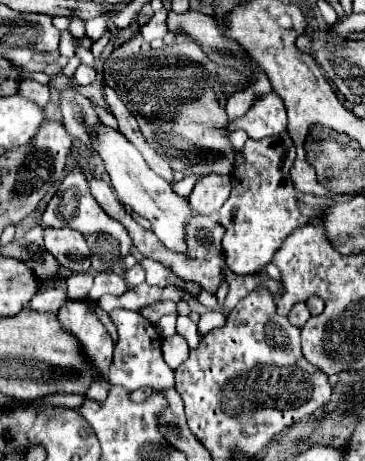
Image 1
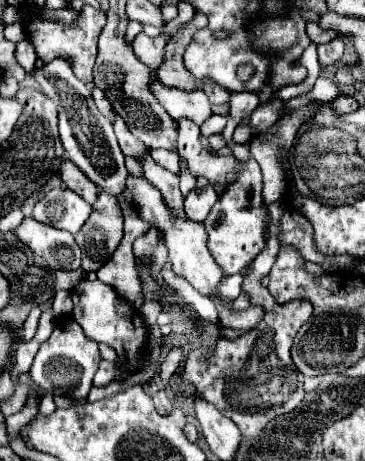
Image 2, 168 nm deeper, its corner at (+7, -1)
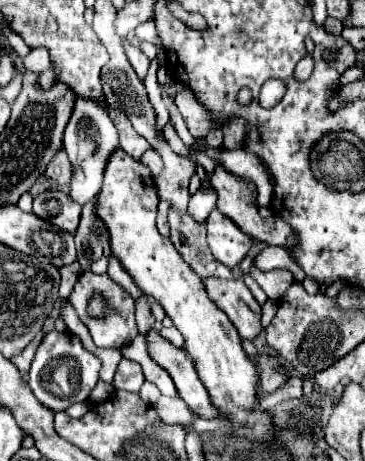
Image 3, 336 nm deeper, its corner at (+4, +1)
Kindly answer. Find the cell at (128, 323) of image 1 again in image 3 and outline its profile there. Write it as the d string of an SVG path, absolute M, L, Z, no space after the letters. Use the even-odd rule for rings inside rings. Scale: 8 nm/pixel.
M91 270L83 272L79 276L75 288L69 294L69 302L75 306L79 320L89 328L91 338L93 338L95 346L99 346L99 348L123 348L125 344L129 344L139 334L139 328L137 328L137 322L135 322L135 302L133 302L133 298L129 296L129 292L123 286L119 286L107 274L95 274ZM93 294L99 294L103 298L103 304L107 308L103 312L103 316L91 316L87 312L87 306L89 306L89 300L93 298Z

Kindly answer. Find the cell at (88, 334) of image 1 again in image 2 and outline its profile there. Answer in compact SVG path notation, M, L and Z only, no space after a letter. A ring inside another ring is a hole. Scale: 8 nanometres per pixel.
M66 318L56 324L50 338L40 346L38 354L34 356L30 374L42 392L48 392L52 396L64 396L70 400L84 400L92 388L92 378L98 370L100 360L102 358L98 352L98 344L88 340L72 318Z

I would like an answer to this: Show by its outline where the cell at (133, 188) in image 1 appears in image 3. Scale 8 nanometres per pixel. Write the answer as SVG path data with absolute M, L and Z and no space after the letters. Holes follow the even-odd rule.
M203 278L207 296L235 324L241 338L253 340L261 332L261 306L239 278Z

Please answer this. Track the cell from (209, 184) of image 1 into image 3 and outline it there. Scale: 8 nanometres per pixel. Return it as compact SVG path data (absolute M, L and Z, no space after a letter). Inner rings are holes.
M203 184L189 200L189 206L187 206L187 212L193 220L197 222L205 222L209 212L215 208L215 202L217 202L217 194L215 190L209 186L209 184Z

